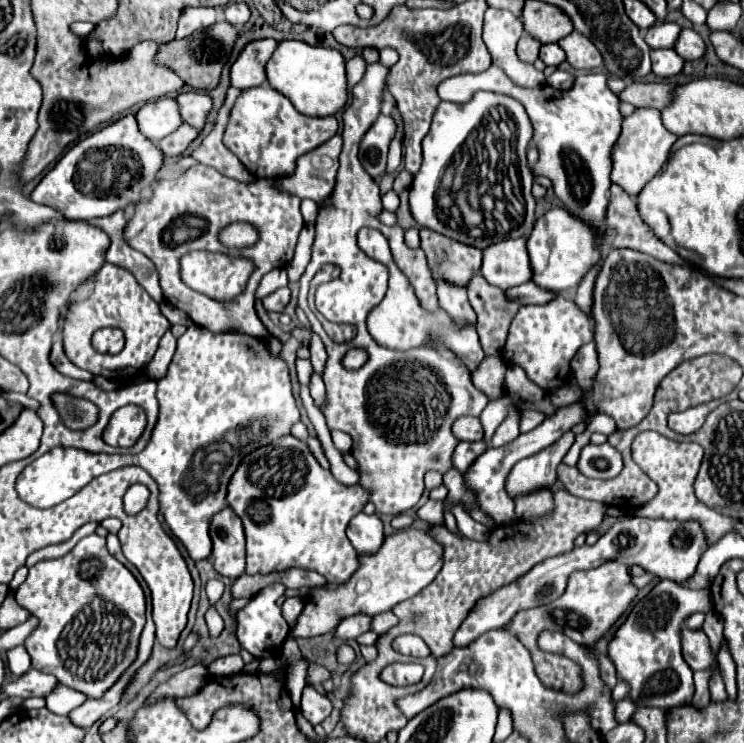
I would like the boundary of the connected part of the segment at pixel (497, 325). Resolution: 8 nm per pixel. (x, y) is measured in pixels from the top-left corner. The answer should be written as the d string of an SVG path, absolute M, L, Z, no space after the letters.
M480 274L470 280L468 298L478 316L476 328L484 352L488 356L500 354L508 338L510 322L522 304L510 300L502 288L488 284L486 278Z

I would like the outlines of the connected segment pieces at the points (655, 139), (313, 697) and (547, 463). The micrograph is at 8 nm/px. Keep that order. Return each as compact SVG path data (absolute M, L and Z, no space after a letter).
M636 108L632 116L624 118L622 124L622 136L618 138L618 144L614 146L614 170L612 170L612 182L622 186L630 196L638 196L640 190L646 186L646 182L658 174L662 164L668 160L672 144L678 140L676 134L668 132L662 126L660 110L654 108Z
M306 684L302 690L302 714L310 724L320 724L332 710L330 700L324 694L318 694L312 684Z
M566 432L554 444L538 452L538 456L530 456L514 464L510 476L506 478L508 496L514 500L518 496L526 496L542 488L552 488L556 484L556 468L570 450L572 442L574 434Z

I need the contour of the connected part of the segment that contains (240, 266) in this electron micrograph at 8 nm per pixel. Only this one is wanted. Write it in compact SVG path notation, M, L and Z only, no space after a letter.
M200 250L200 252L190 252L182 258L182 280L190 288L194 288L218 302L230 302L236 296L240 296L246 288L248 278L252 276L252 272L254 272L254 262L244 256L228 256L222 252L202 252Z

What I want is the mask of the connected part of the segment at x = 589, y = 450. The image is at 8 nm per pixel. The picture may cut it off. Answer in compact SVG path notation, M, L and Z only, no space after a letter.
M608 442L602 446L588 444L580 454L578 470L586 478L614 478L622 472L622 456Z

